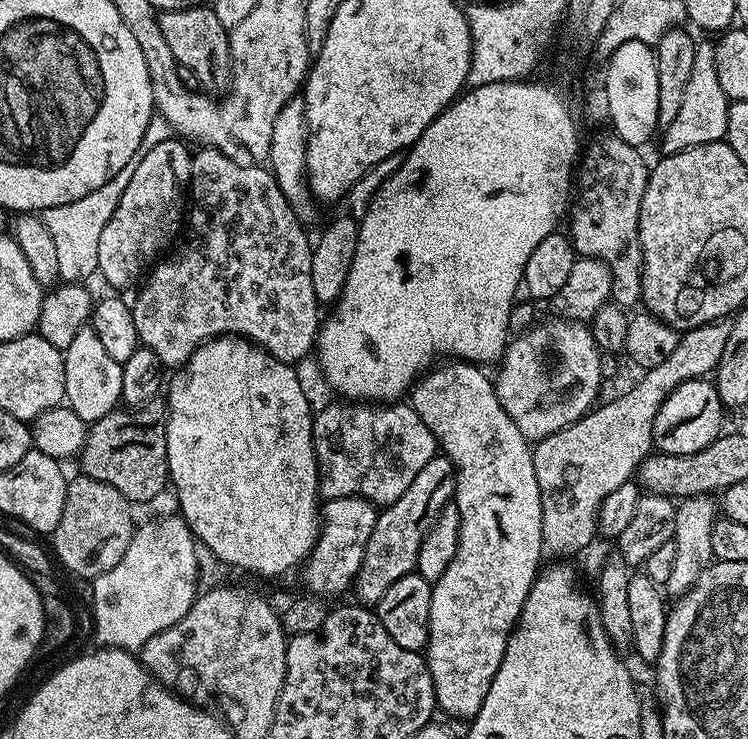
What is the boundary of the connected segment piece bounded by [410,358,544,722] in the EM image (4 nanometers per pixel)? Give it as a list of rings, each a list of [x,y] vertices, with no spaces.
[[[455,358],[441,364],[444,364],[441,368],[436,366],[425,372],[410,389],[413,410],[422,422],[426,422],[430,434],[436,436],[439,451],[456,469],[454,503],[460,515],[454,562],[450,562],[446,574],[432,584],[426,659],[434,682],[437,709],[468,722],[482,710],[482,702],[486,702],[490,682],[494,682],[494,674],[498,674],[498,666],[502,666],[508,637],[512,635],[522,606],[541,571],[540,556],[544,552],[542,502],[530,442],[522,430],[510,422],[510,414],[502,410],[495,383],[484,373],[487,371],[467,360]]]

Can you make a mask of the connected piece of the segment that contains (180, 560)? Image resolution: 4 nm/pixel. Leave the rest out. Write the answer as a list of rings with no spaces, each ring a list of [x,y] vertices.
[[[179,514],[137,523],[118,566],[91,581],[95,643],[135,653],[154,634],[162,634],[162,630],[185,616],[198,595],[196,579],[200,576],[200,560],[196,548],[198,541]]]

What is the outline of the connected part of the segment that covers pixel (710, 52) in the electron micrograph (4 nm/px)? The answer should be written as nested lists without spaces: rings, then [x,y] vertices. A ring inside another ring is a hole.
[[[697,43],[694,54],[694,67],[690,69],[690,79],[686,86],[686,94],[682,98],[682,107],[678,109],[678,114],[674,117],[674,122],[670,122],[663,129],[664,141],[660,144],[660,152],[666,156],[672,156],[682,150],[690,150],[694,146],[703,144],[719,144],[728,135],[728,105],[730,101],[728,95],[722,90],[718,82],[718,70],[716,69],[716,49],[711,43]]]

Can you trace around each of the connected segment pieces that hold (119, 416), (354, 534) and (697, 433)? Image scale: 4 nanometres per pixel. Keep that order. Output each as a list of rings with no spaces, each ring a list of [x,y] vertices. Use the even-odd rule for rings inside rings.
[[[160,398],[150,400],[135,410],[117,410],[106,414],[106,418],[95,420],[88,429],[84,449],[80,451],[78,457],[79,471],[90,478],[98,478],[98,482],[106,482],[106,486],[114,486],[114,490],[121,492],[133,505],[144,504],[147,500],[154,499],[163,488],[167,489],[170,484],[166,454],[167,429],[166,404]]]
[[[362,496],[323,501],[320,537],[302,565],[304,584],[308,587],[305,589],[311,595],[329,598],[328,596],[336,596],[347,588],[349,591],[355,585],[362,558],[366,554],[366,542],[370,542],[370,534],[374,534],[377,515],[377,505]]]
[[[711,379],[687,380],[682,382],[662,402],[654,418],[652,443],[666,454],[694,454],[710,446],[722,435],[720,423],[724,420],[726,409],[720,400],[715,383]]]

